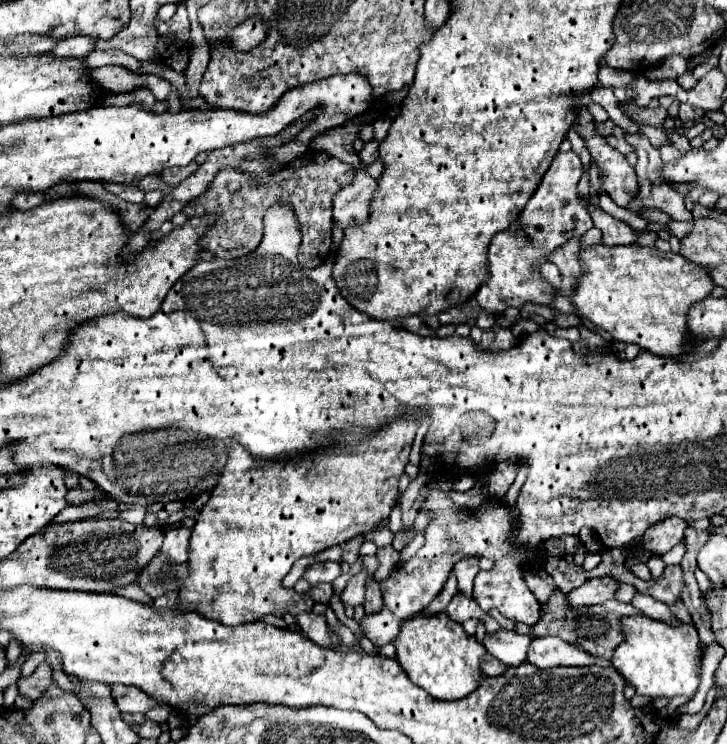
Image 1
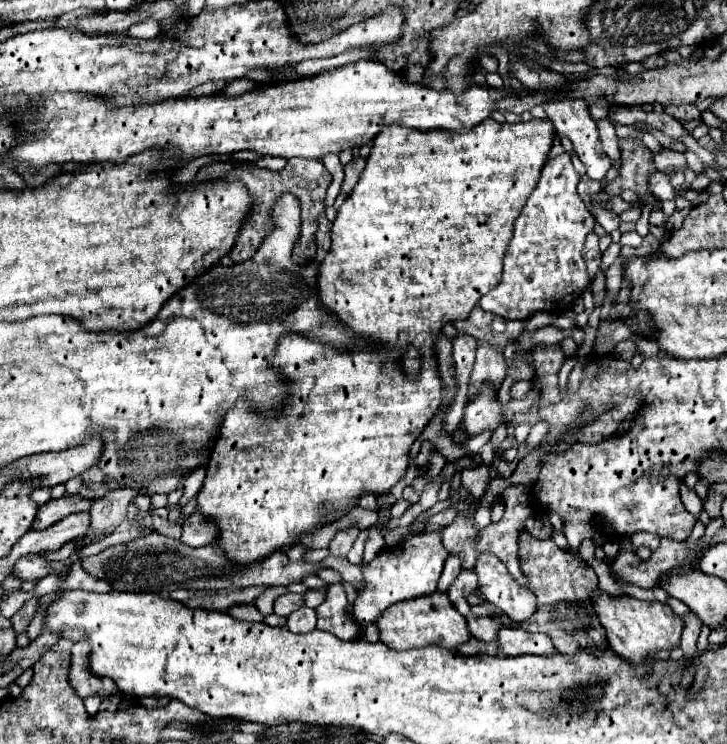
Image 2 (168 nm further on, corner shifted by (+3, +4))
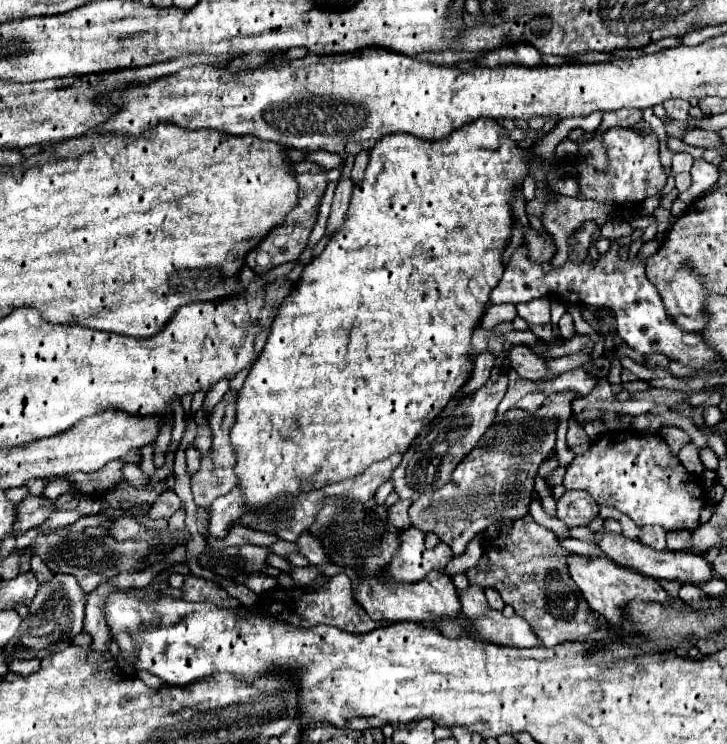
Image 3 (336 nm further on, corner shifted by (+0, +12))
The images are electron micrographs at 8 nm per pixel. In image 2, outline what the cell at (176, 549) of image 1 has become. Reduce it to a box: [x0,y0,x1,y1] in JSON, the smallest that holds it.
[181,512,213,548]

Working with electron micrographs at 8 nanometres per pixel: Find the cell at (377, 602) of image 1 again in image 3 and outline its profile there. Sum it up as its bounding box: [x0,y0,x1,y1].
[296,532,328,566]

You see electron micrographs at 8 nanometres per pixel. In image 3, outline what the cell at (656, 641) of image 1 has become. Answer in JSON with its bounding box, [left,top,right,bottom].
[568,554,668,624]

